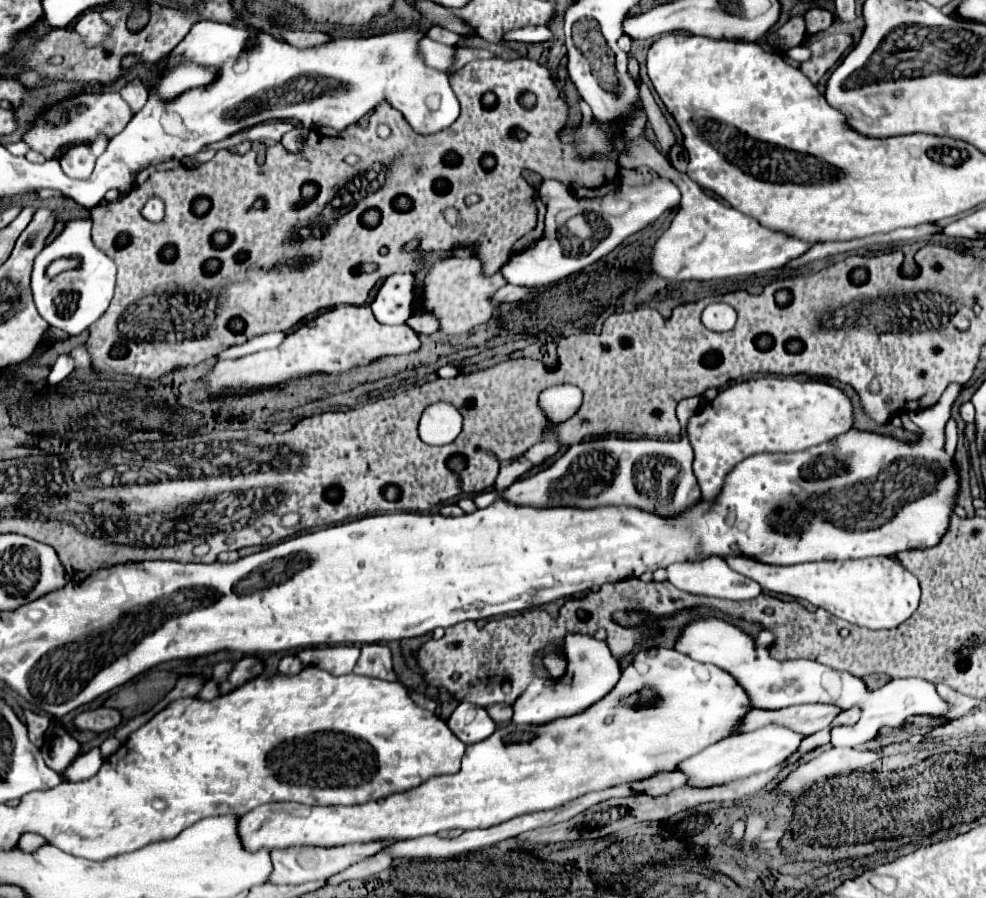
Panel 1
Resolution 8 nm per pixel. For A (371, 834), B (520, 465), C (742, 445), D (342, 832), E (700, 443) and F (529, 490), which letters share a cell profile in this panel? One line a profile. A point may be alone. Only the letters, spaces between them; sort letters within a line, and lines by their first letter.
A D
B
C E
F

